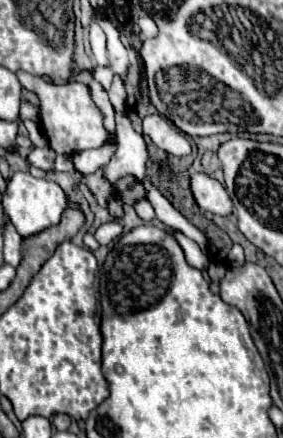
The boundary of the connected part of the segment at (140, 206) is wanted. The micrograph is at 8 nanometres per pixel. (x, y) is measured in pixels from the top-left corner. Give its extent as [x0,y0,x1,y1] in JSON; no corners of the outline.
[133,198,155,222]

